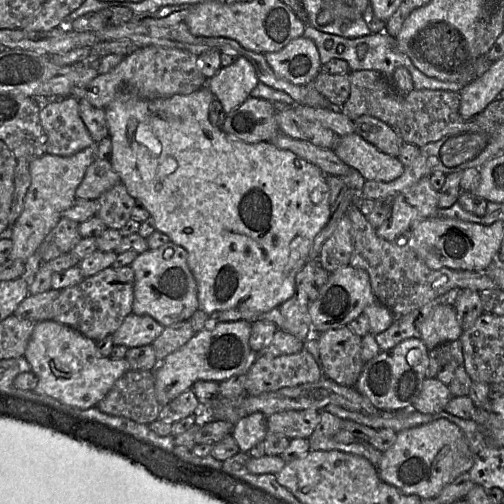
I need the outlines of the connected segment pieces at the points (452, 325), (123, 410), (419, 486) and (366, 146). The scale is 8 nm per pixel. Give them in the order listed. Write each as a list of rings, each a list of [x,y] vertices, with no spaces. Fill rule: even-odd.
[[[438,305],[423,322],[421,339],[431,350],[443,343],[460,339],[463,332],[455,307]]]
[[[129,370],[122,375],[97,407],[114,416],[150,424],[158,419],[161,405],[155,393],[154,371]]]
[[[441,418],[429,423],[408,428],[398,433],[395,443],[385,452],[379,465],[380,478],[405,494],[420,498],[436,498],[442,489],[473,466],[473,454],[464,432],[453,422]]]
[[[356,133],[341,136],[332,150],[368,181],[394,181],[405,170],[397,157],[383,153]]]

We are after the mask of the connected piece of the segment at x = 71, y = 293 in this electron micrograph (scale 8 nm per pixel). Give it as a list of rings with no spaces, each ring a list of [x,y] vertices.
[[[130,266],[109,267],[84,278],[80,283],[60,291],[54,304],[53,320],[70,326],[86,337],[98,341],[112,335],[132,313],[134,272]]]

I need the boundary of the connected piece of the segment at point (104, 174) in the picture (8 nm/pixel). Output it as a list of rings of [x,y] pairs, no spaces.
[[[95,158],[76,189],[76,199],[96,200],[119,182],[120,177],[112,169],[110,161]]]

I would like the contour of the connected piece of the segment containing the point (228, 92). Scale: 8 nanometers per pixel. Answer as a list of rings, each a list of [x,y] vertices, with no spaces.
[[[242,56],[231,65],[221,67],[213,77],[207,79],[207,87],[221,103],[226,114],[244,103],[258,83],[254,66]]]

